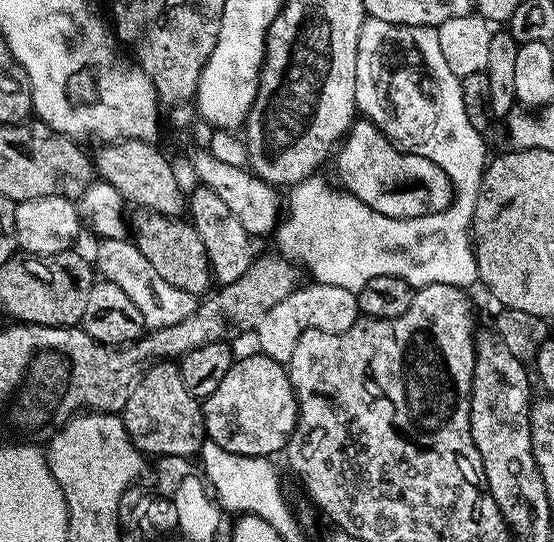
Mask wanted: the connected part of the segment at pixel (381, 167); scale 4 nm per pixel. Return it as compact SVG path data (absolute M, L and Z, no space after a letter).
M354 119L335 152L340 187L373 210L388 216L428 217L453 203L455 189L435 162L401 151L370 120Z

